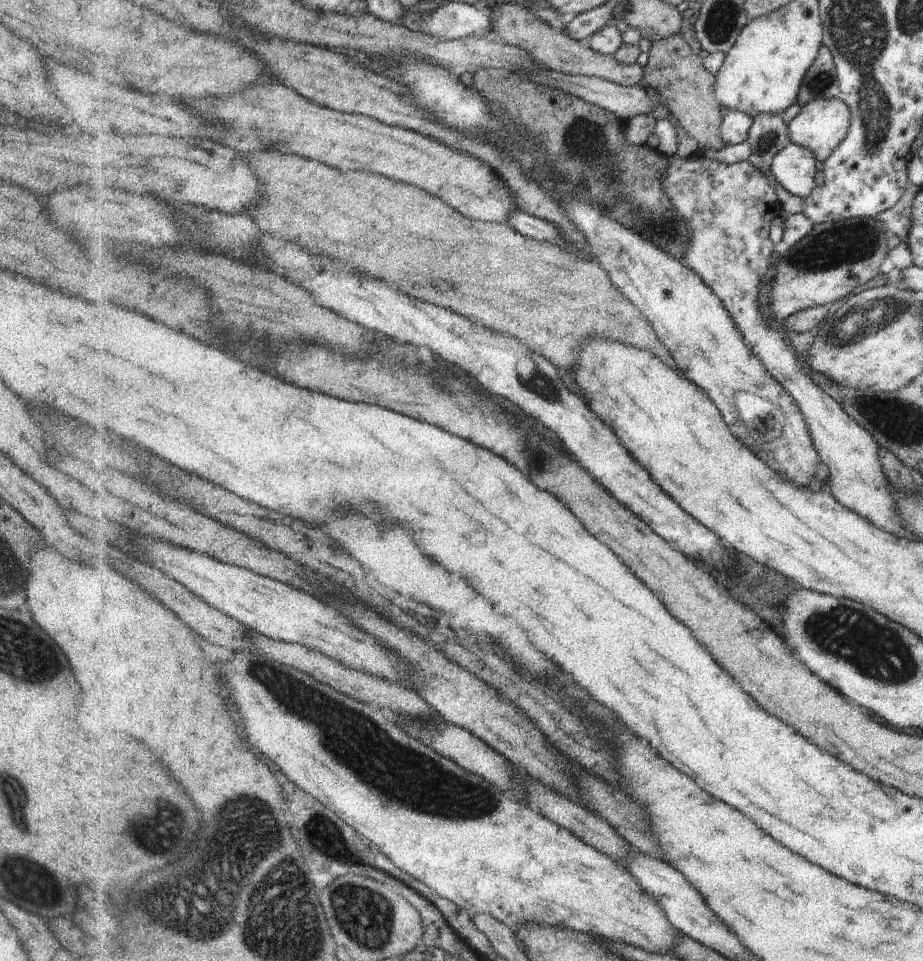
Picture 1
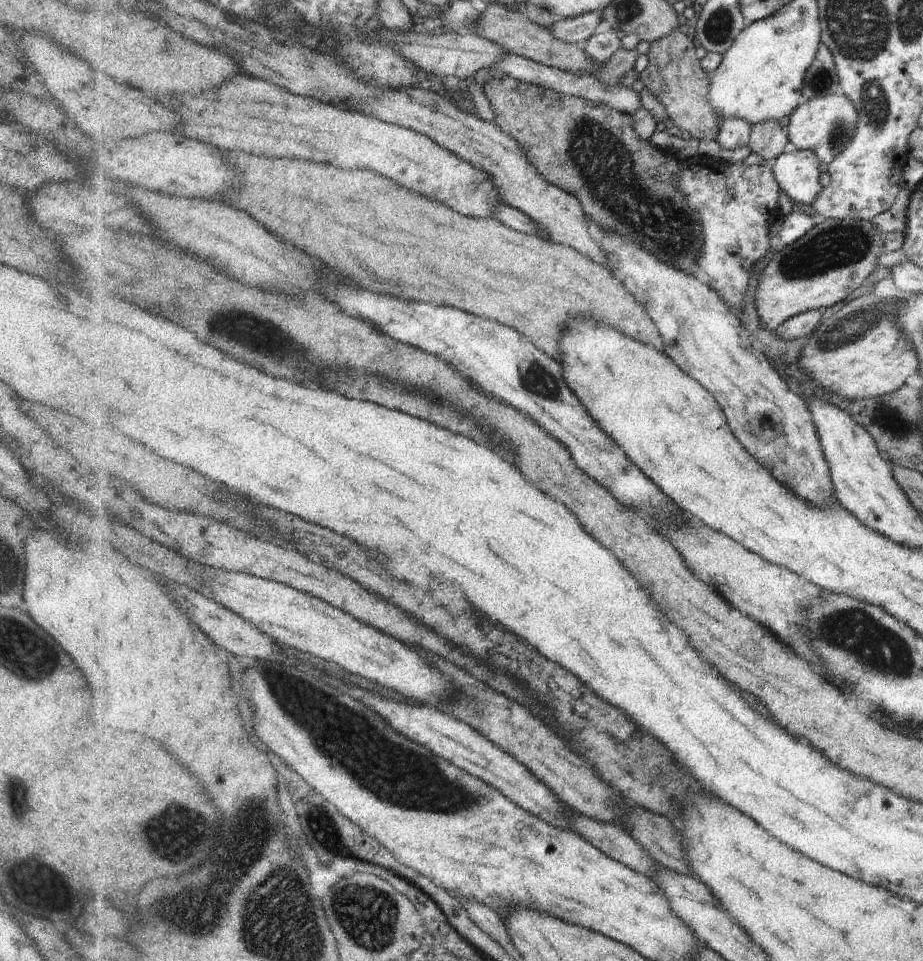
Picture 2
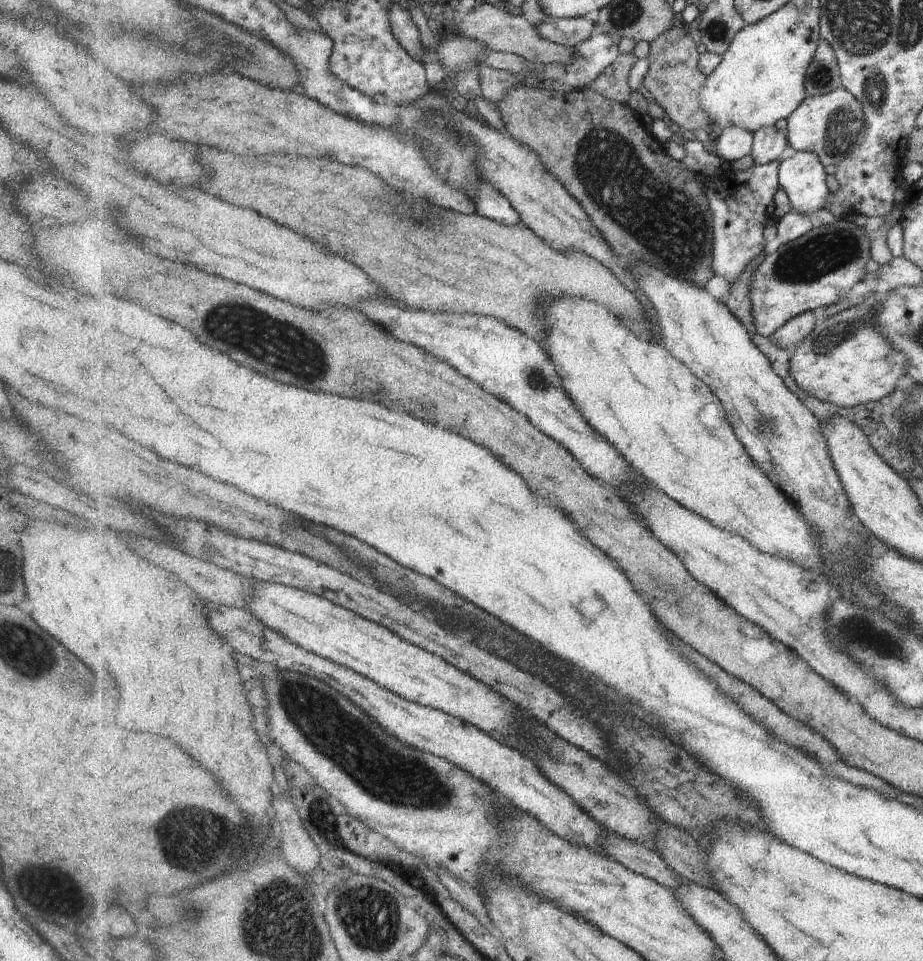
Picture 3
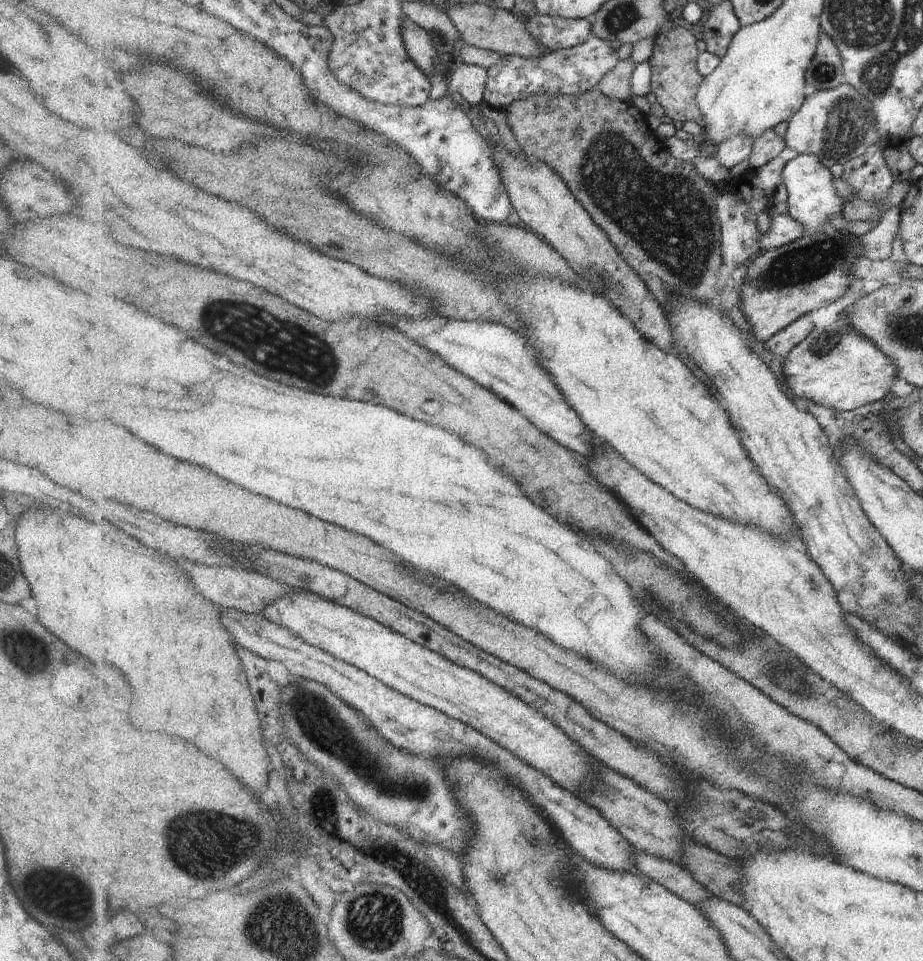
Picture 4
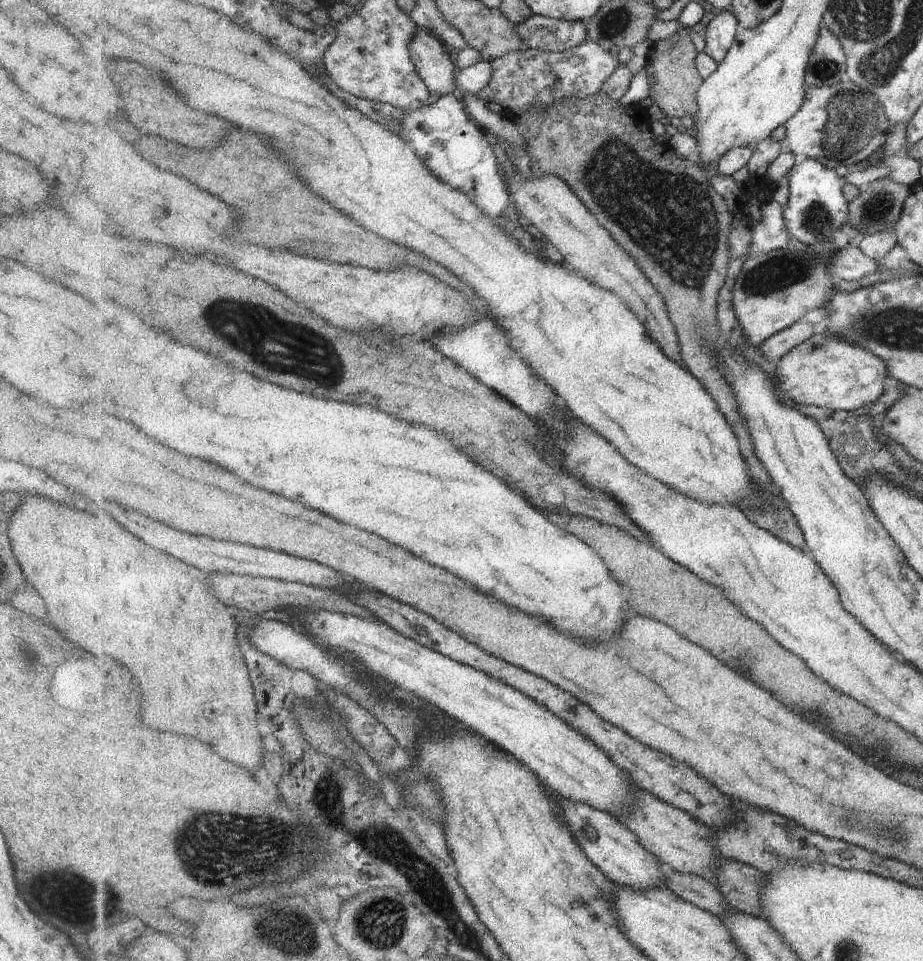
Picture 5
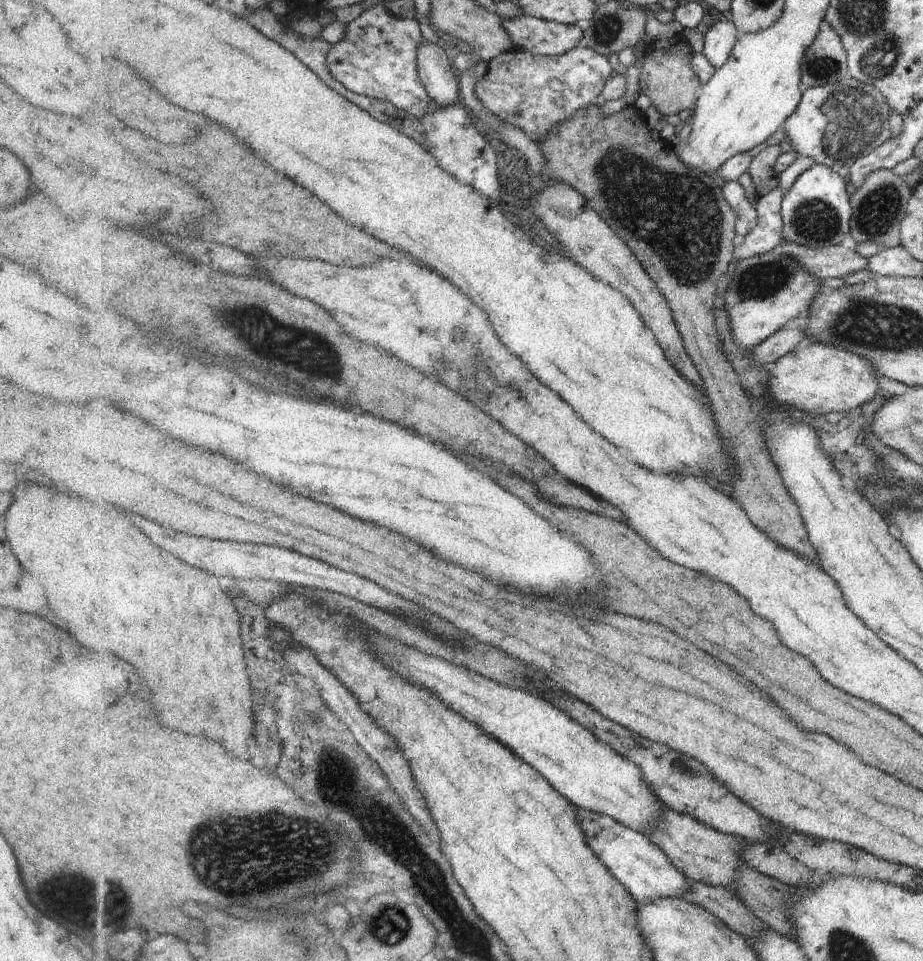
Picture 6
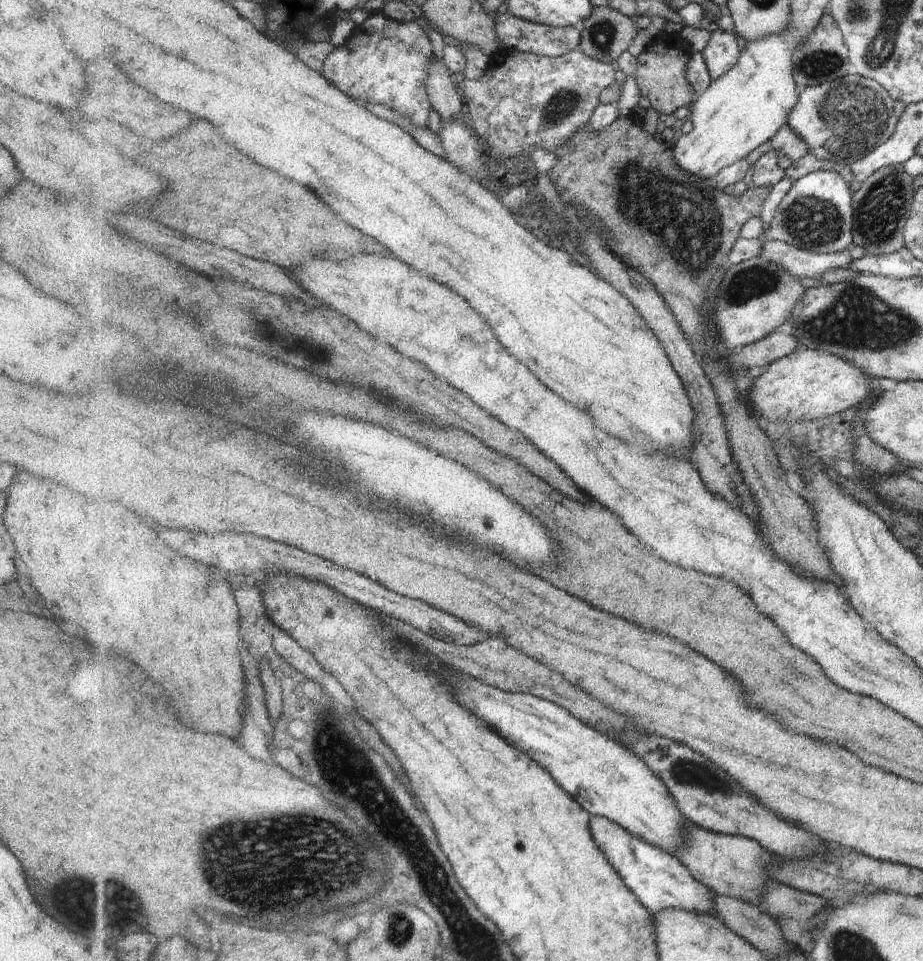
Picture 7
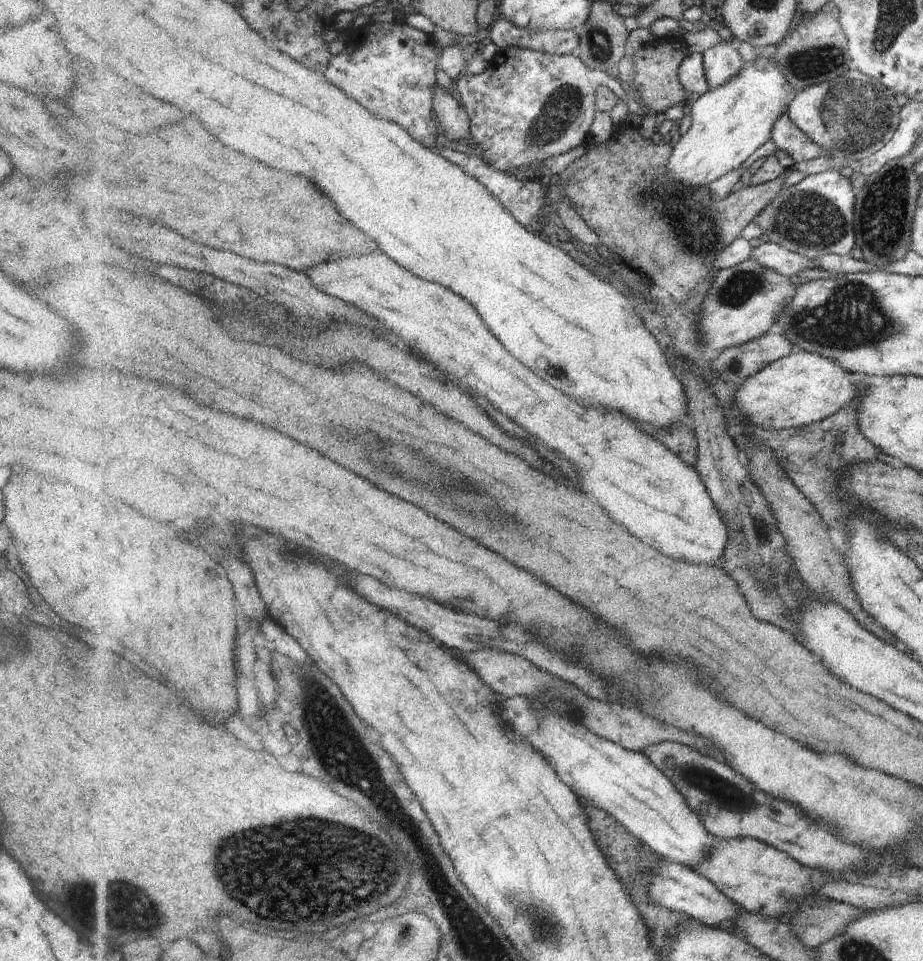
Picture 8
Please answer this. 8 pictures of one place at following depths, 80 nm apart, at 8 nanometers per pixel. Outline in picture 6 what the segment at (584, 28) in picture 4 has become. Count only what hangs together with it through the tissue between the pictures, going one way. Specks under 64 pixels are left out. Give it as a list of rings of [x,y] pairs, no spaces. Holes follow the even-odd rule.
[[[521,16],[503,20],[513,45],[534,54],[558,56],[580,47],[584,38],[578,25],[567,25],[536,17]]]

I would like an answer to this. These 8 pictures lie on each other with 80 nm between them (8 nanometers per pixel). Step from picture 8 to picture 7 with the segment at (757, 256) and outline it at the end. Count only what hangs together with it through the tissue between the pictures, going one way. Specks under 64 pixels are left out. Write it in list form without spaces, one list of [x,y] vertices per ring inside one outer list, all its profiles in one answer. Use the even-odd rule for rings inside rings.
[[[769,241],[763,246],[761,255],[769,262],[781,264],[783,268],[787,268],[801,279],[816,279],[817,276],[830,270],[851,270],[851,264],[855,259],[851,260],[849,253],[843,250],[832,254],[818,254],[811,250],[802,250],[787,242]]]

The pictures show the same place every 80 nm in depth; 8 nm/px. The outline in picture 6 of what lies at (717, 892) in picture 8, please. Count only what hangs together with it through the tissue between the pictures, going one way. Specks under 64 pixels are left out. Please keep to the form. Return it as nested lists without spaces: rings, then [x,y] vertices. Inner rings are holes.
[[[577,807],[577,810],[579,824],[583,834],[586,835],[587,844],[636,902],[647,904],[647,902],[655,902],[659,898],[669,898],[669,896],[683,897],[683,894],[689,892],[691,886],[689,886],[688,877],[673,866],[669,856],[657,844],[653,844],[649,837],[620,824],[611,816],[580,807]]]

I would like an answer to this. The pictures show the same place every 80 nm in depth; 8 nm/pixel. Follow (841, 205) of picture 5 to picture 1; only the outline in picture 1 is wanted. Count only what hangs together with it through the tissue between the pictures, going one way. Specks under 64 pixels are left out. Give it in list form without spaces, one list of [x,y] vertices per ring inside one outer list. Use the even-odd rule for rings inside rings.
[[[791,142],[787,145],[775,158],[770,166],[775,180],[781,184],[789,193],[800,196],[801,199],[806,199],[811,196],[811,193],[818,188],[815,184],[815,174],[817,174],[817,161],[811,150],[799,146]]]

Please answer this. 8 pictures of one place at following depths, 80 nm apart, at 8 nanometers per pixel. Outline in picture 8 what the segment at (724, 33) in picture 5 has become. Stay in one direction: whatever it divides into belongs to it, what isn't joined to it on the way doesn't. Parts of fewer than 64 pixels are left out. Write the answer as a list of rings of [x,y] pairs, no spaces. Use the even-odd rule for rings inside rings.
[[[723,40],[721,44],[709,48],[703,54],[710,90],[716,90],[719,86],[727,84],[731,78],[739,76],[739,70],[743,70],[741,54],[732,43],[732,41]]]

